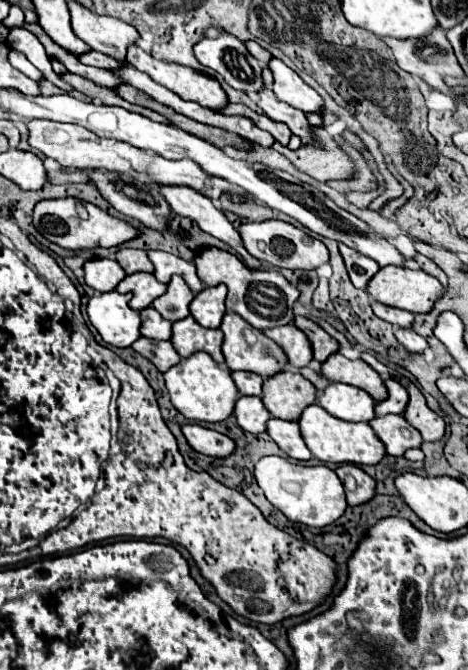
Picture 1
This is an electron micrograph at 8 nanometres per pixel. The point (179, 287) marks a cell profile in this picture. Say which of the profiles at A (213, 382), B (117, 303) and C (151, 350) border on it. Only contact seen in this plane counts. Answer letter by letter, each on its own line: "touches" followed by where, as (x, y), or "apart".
A: apart
B: apart
C: apart

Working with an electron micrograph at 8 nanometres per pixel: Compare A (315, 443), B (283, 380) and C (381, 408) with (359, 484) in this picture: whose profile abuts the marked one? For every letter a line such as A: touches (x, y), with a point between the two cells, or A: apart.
A: touches (351, 463)
B: apart
C: apart

